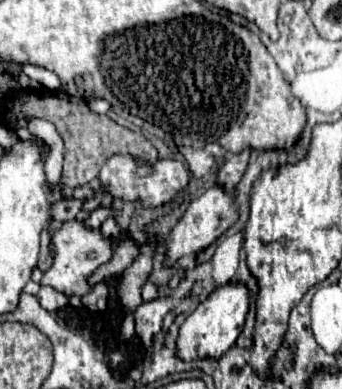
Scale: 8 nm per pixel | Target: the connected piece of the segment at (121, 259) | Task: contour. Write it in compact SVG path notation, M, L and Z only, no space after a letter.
M126 239L118 245L116 249L116 255L102 267L98 267L90 277L88 277L88 283L96 285L96 283L102 283L106 281L108 277L112 275L120 275L128 265L132 265L132 261L136 259L138 255L138 245L132 241L132 239Z

